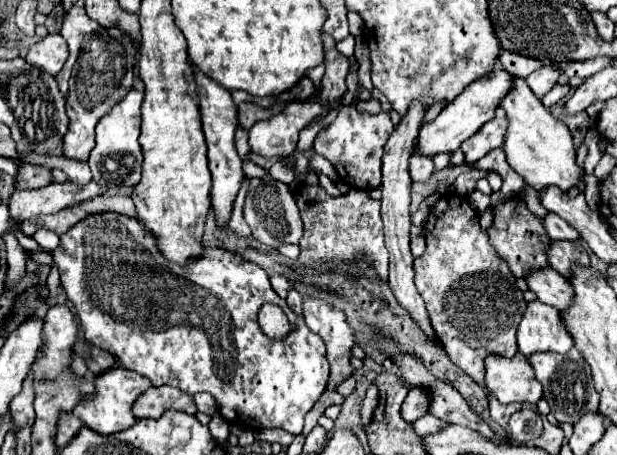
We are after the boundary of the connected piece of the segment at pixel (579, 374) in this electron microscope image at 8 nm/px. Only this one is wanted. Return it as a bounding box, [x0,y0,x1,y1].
[526,353,598,423]

